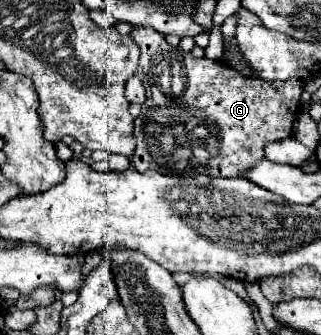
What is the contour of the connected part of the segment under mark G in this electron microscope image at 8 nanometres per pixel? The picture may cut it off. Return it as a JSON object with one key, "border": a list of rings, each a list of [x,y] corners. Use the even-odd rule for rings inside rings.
{"border":[[[133,27],[131,37],[141,49],[141,59],[135,75],[147,89],[147,101],[143,103],[143,109],[135,119],[137,147],[131,163],[137,171],[155,169],[159,173],[175,177],[237,177],[237,169],[245,169],[245,165],[253,165],[253,161],[265,157],[267,143],[293,135],[303,93],[303,85],[299,79],[261,81],[255,77],[245,77],[233,67],[227,67],[219,61],[211,61],[207,57],[195,59],[191,53],[185,53],[179,47],[169,47],[165,37],[149,27]],[[171,87],[187,89],[183,95],[175,95],[171,93]]]}

